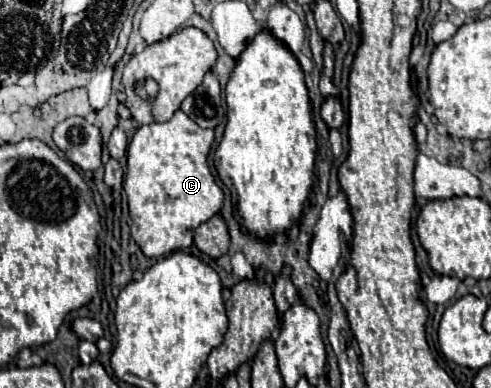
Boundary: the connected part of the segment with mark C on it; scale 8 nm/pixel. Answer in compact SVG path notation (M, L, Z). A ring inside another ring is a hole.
M208 72L204 76L204 82L182 102L180 110L168 120L168 122L154 122L148 126L140 126L128 146L128 172L124 180L124 192L128 196L128 208L132 218L132 238L148 258L160 258L178 250L184 250L192 246L194 230L210 220L214 214L220 212L224 192L216 184L214 176L208 168L208 152L214 142L214 130L204 128L216 128L224 120L224 104L222 104L222 92L218 78Z

